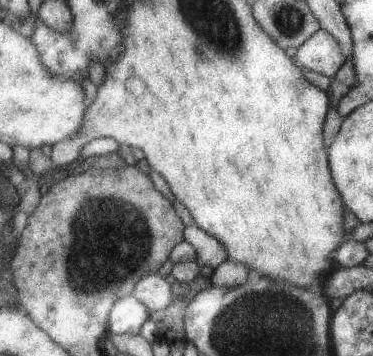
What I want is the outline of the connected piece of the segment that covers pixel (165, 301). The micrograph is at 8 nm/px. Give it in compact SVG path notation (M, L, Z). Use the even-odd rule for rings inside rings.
M158 274L141 279L132 293L150 312L165 309L172 300L172 285Z

